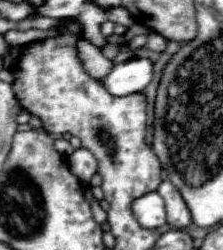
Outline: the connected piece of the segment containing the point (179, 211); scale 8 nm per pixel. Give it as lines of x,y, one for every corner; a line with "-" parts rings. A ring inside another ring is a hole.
163,180
157,188
161,198
165,200
165,210
167,210
167,224
173,228
185,228
191,222
191,214
187,204
183,202
179,190
169,182

